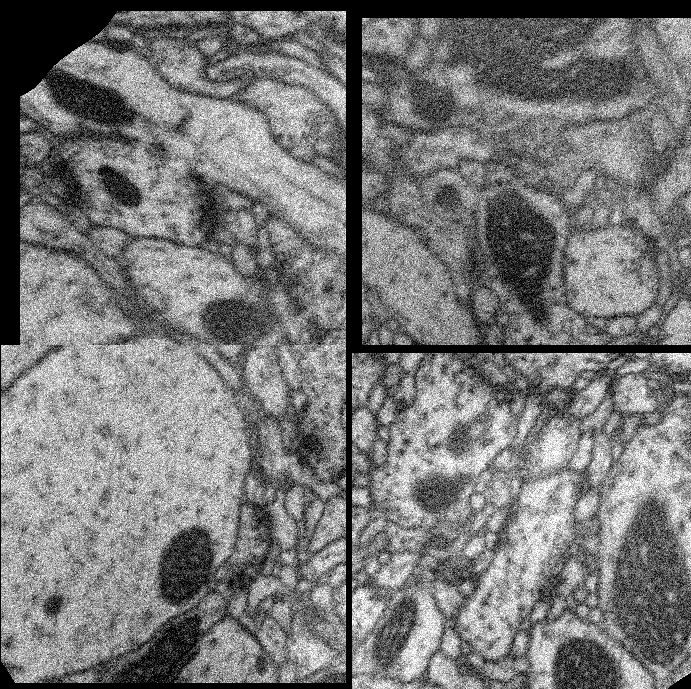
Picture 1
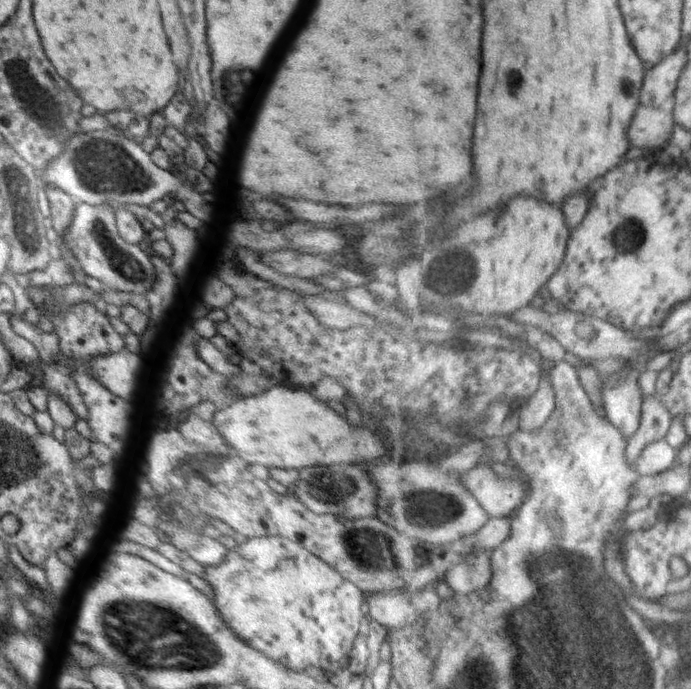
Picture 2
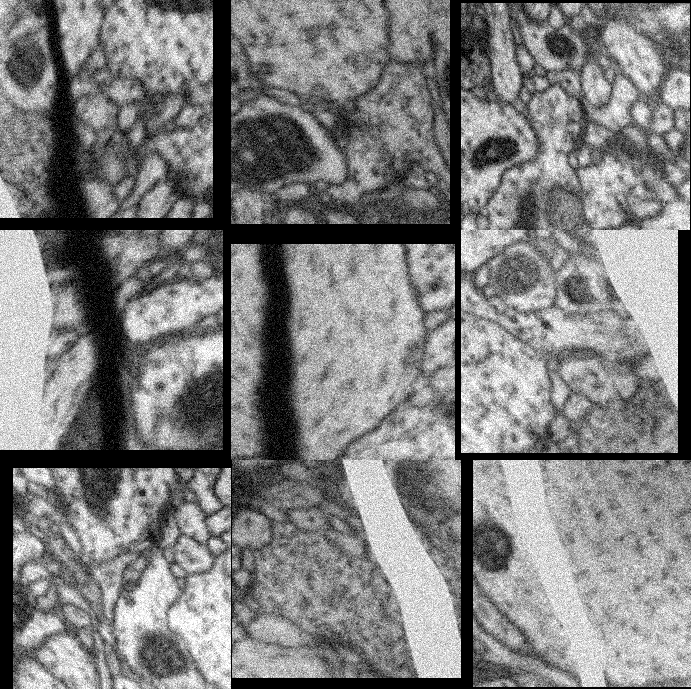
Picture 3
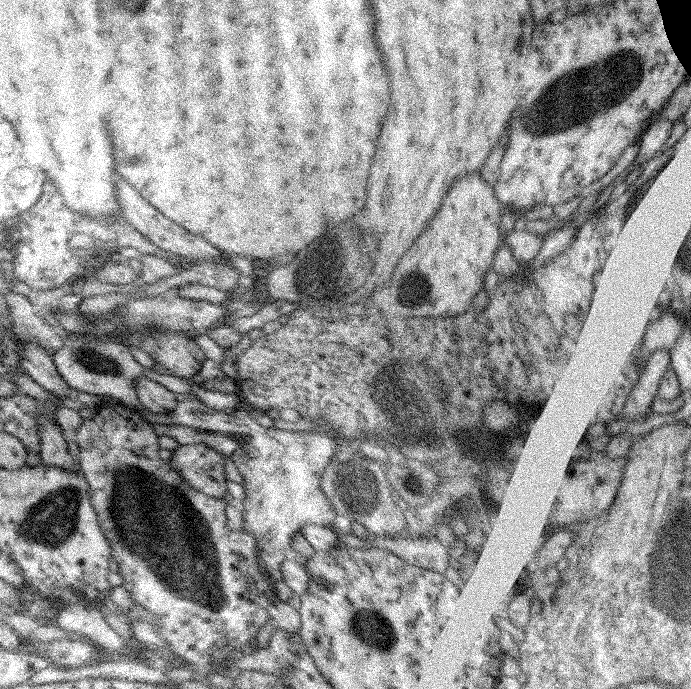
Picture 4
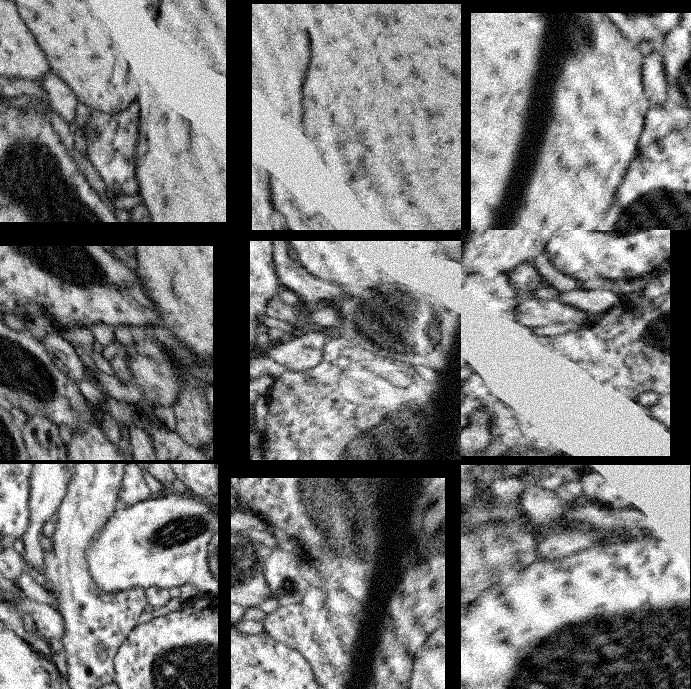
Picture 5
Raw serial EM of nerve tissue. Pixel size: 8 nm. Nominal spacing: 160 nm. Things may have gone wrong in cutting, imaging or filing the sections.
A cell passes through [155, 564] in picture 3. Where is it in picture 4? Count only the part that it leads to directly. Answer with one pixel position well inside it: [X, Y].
[288, 657]

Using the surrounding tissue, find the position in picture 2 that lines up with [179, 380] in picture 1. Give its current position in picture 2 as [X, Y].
[394, 161]

